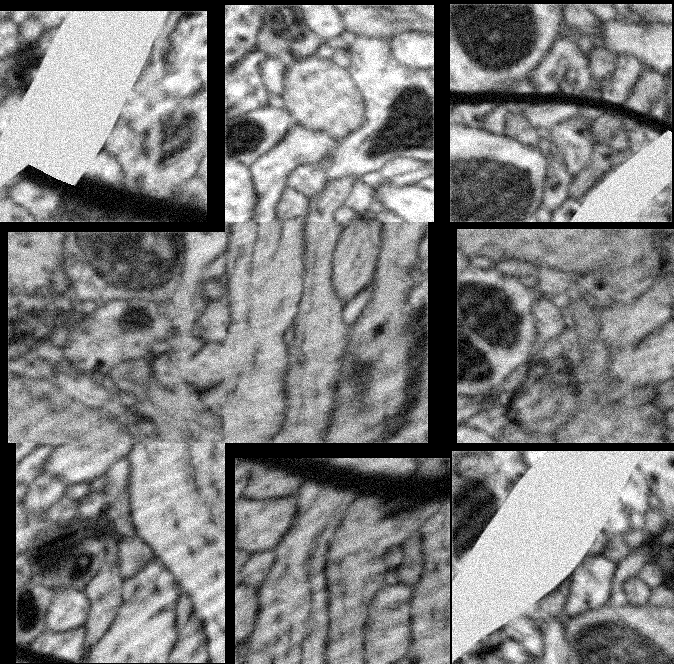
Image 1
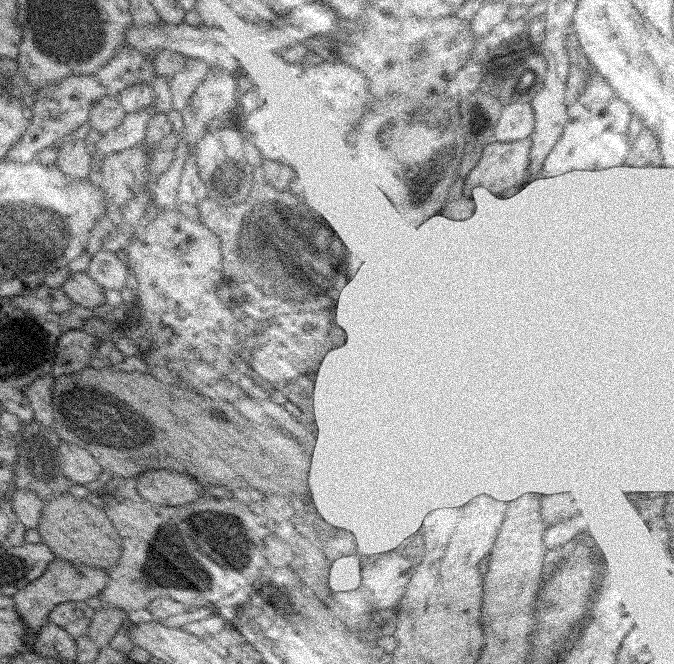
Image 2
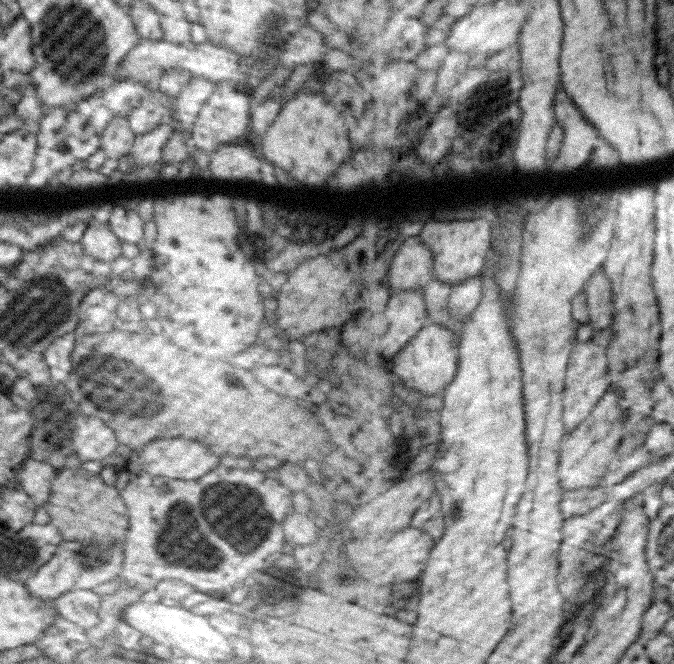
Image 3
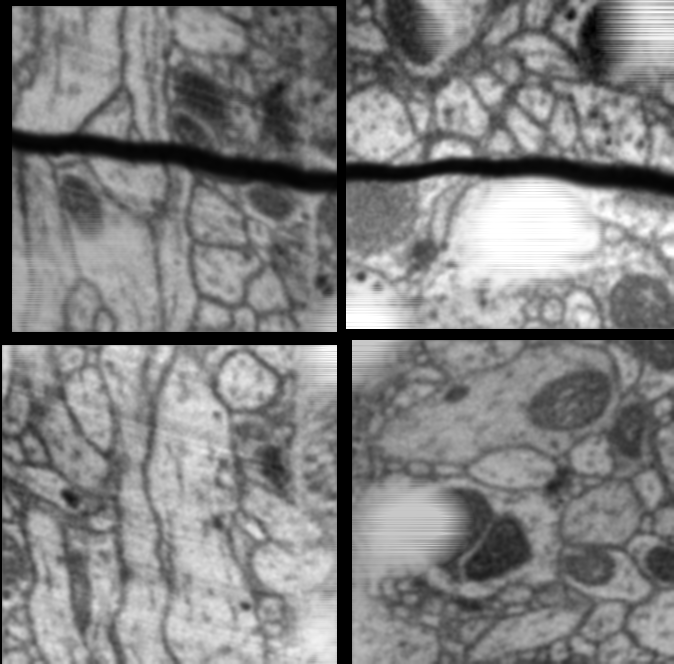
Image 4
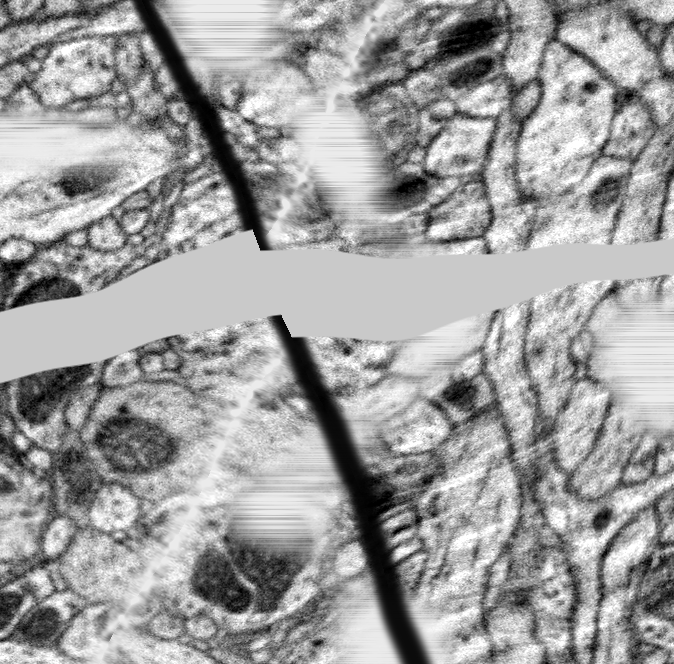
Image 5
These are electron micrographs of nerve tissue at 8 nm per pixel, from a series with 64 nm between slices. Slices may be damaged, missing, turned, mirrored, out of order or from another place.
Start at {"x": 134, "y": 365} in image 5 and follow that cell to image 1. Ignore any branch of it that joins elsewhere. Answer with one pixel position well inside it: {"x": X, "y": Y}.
{"x": 592, "y": 585}

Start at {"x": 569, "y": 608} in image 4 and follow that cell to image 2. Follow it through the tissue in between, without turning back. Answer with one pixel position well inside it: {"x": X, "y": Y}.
{"x": 190, "y": 657}

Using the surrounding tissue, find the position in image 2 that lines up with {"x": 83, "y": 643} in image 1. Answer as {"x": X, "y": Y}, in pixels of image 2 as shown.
{"x": 531, "y": 155}

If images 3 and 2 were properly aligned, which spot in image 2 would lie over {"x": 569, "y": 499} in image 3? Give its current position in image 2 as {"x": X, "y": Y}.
{"x": 550, "y": 527}

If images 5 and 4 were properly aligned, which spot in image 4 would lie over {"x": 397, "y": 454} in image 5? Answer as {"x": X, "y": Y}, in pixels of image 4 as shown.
{"x": 261, "y": 411}

